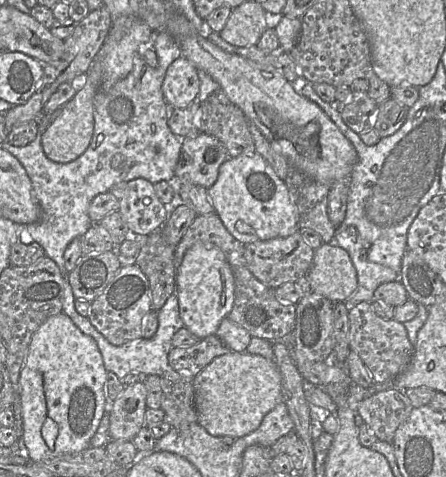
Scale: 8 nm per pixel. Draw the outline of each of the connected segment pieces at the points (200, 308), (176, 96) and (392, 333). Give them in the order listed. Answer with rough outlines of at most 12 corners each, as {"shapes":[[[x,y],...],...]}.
{"shapes":[[[194,244],[176,269],[184,327],[200,340],[231,312],[223,252]],[[180,56],[167,68],[162,92],[173,108],[197,101],[198,69]],[[371,302],[349,310],[350,351],[376,384],[405,371],[414,348],[402,323]]]}

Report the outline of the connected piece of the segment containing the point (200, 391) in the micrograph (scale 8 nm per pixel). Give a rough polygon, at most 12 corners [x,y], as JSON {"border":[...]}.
{"border":[[231,351],[194,376],[197,423],[252,433],[282,400],[274,360]]}

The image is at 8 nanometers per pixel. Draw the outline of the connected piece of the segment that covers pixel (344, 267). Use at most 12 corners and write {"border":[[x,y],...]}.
{"border":[[333,240],[314,251],[311,291],[332,303],[357,289],[346,250]]}

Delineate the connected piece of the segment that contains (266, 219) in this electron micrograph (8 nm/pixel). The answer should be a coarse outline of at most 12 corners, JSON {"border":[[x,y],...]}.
{"border":[[257,152],[207,192],[244,245],[299,230],[284,181]]}

